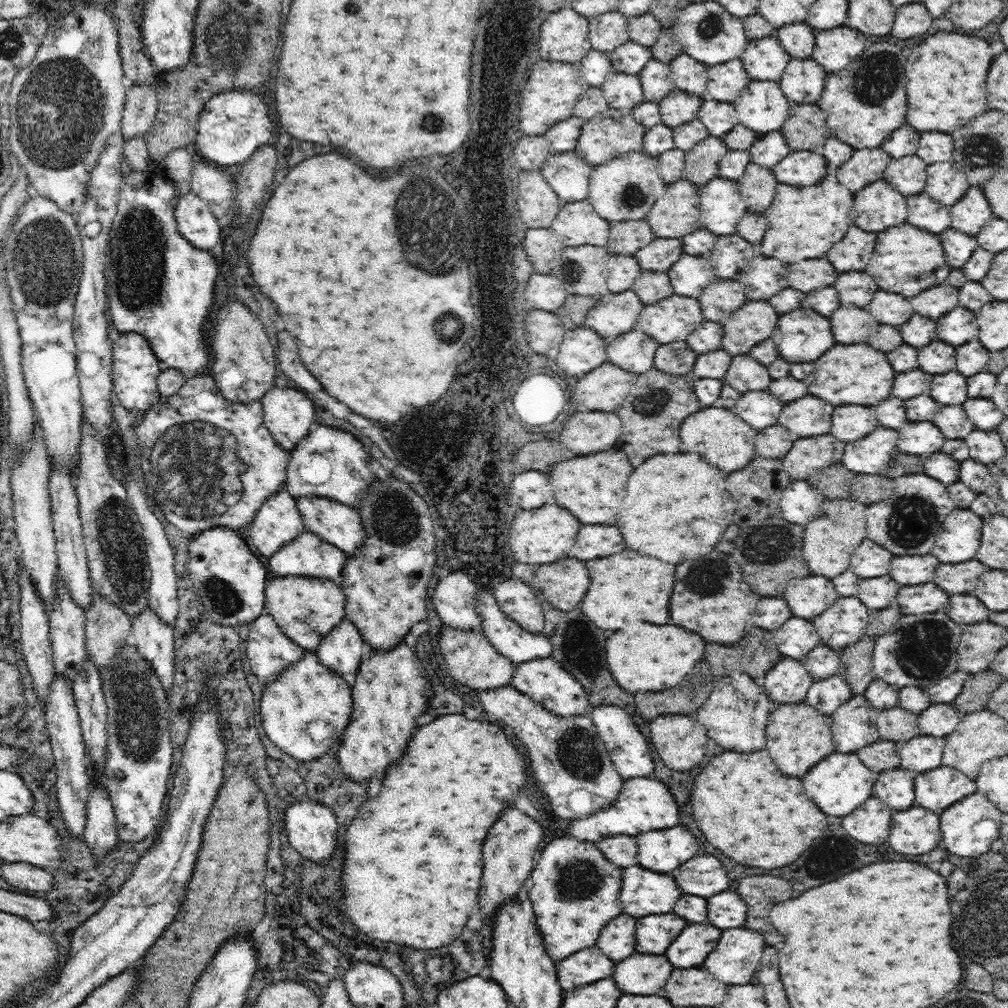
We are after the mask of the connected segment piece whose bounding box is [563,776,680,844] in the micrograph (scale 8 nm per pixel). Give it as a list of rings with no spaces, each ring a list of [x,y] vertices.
[[[634,777],[623,780],[622,790],[618,798],[608,806],[598,810],[596,814],[578,820],[565,822],[564,834],[574,837],[578,842],[594,843],[602,837],[608,835],[642,834],[648,830],[660,830],[660,828],[672,828],[676,826],[678,820],[678,806],[670,794],[670,790],[660,782],[660,780],[650,780],[650,778]]]

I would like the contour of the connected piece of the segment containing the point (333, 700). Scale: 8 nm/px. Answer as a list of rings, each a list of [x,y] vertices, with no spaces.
[[[304,650],[304,656],[278,672],[276,676],[265,684],[264,693],[261,698],[260,716],[262,716],[263,727],[268,738],[286,754],[296,760],[314,760],[324,756],[334,740],[341,740],[346,726],[350,724],[350,716],[353,710],[352,688],[346,680],[337,672],[328,670],[316,656],[315,650]]]

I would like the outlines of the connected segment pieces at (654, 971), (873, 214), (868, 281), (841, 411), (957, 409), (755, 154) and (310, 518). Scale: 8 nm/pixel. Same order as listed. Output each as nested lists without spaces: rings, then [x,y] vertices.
[[[632,954],[614,968],[612,978],[622,992],[656,994],[658,990],[664,988],[672,970],[674,968],[666,954],[660,956]]]
[[[884,179],[864,185],[854,196],[854,224],[866,232],[882,232],[890,226],[900,226],[906,220],[903,194]]]
[[[848,272],[848,274],[840,274],[838,280],[834,282],[838,294],[840,294],[840,302],[844,306],[856,304],[856,306],[868,306],[872,296],[878,292],[876,282],[870,278],[870,274],[866,272]]]
[[[848,404],[834,408],[832,414],[832,434],[838,440],[844,442],[854,442],[858,438],[864,438],[878,426],[874,408],[870,406],[858,406],[858,404]]]
[[[943,405],[940,408],[942,410],[934,414],[932,421],[947,439],[965,439],[976,429],[972,420],[968,420],[967,412],[962,410],[963,405]]]
[[[771,131],[759,135],[758,139],[749,148],[751,162],[762,167],[772,168],[776,166],[792,149],[779,131]]]
[[[300,496],[295,501],[305,528],[317,534],[322,540],[340,548],[349,558],[354,557],[357,550],[364,545],[366,531],[362,527],[362,519],[356,508],[346,506],[337,500],[321,498],[321,496]]]

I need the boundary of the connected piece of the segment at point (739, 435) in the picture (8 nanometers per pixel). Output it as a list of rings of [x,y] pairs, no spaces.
[[[713,405],[688,416],[688,420],[684,420],[684,424],[682,424],[680,436],[682,436],[682,444],[684,444],[686,452],[698,452],[708,462],[714,462],[718,468],[722,468],[726,472],[734,472],[734,470],[742,470],[754,458],[756,432],[757,430],[748,428],[748,424],[744,424],[744,420],[734,416],[726,408],[714,408]]]

